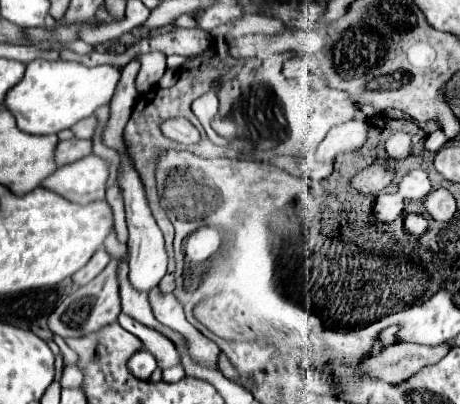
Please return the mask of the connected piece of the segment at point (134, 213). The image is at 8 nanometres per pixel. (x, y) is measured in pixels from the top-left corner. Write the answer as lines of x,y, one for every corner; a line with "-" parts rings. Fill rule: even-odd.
127,157
127,163
125,163
125,169
123,169
123,175
121,175
121,189
123,189
127,225
129,225
129,265
139,265
137,273
129,273
131,285
137,291
149,293
153,287
159,285
159,281
167,273
167,253
165,253
165,247
163,247
161,229
157,227
157,223
155,223
155,219
149,211
139,173
133,169
133,163
131,163
129,157

